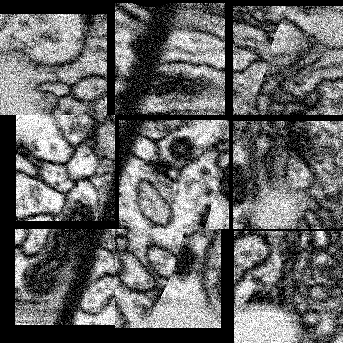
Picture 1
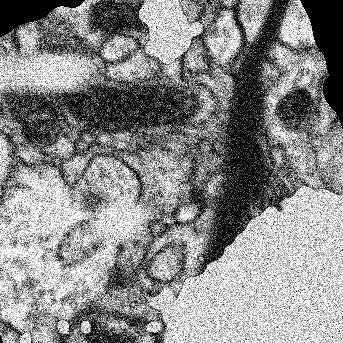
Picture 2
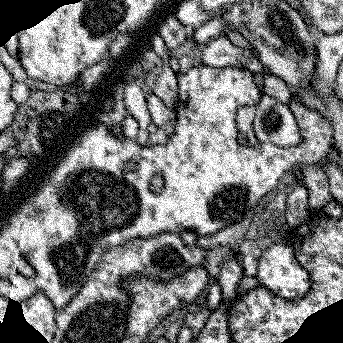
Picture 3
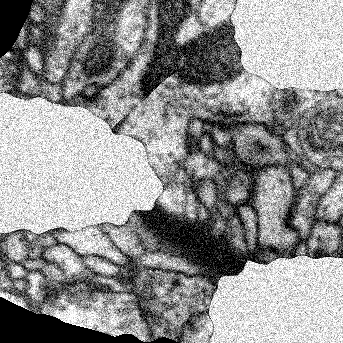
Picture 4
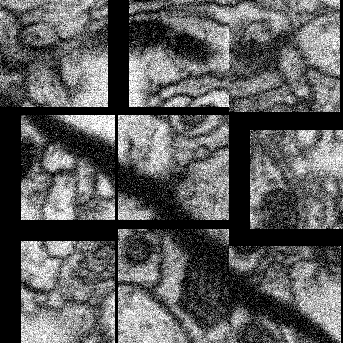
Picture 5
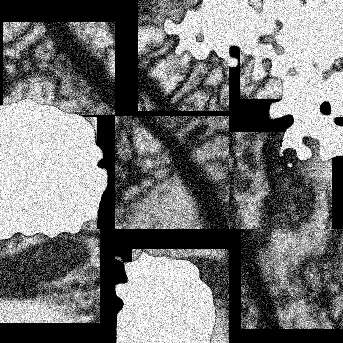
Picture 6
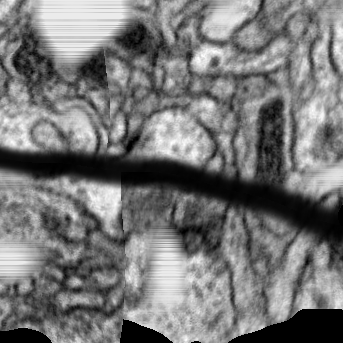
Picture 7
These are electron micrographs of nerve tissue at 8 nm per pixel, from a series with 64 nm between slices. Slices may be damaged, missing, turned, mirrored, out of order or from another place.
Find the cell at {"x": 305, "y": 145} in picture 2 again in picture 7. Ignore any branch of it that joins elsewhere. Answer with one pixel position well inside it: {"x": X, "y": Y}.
{"x": 328, "y": 120}

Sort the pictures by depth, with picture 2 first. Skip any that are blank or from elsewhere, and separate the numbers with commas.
2, 1, 7, 3, 4, 5, 6

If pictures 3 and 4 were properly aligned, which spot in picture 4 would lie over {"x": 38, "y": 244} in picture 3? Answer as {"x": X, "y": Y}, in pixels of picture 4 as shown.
{"x": 198, "y": 8}

